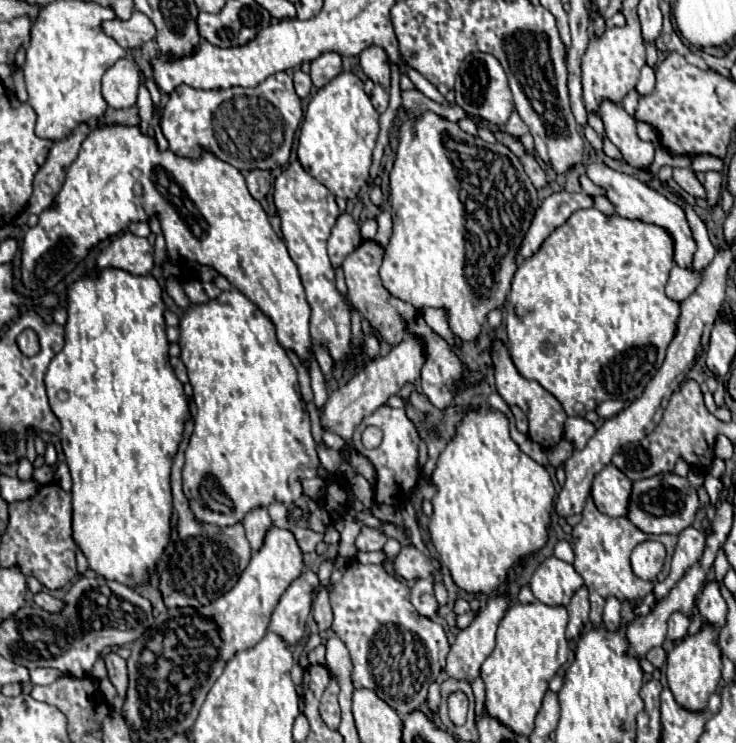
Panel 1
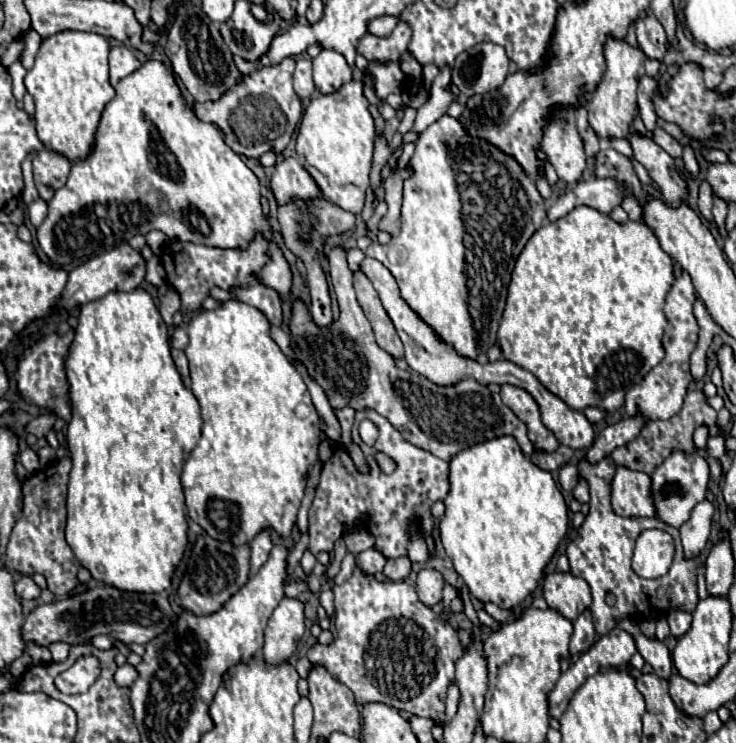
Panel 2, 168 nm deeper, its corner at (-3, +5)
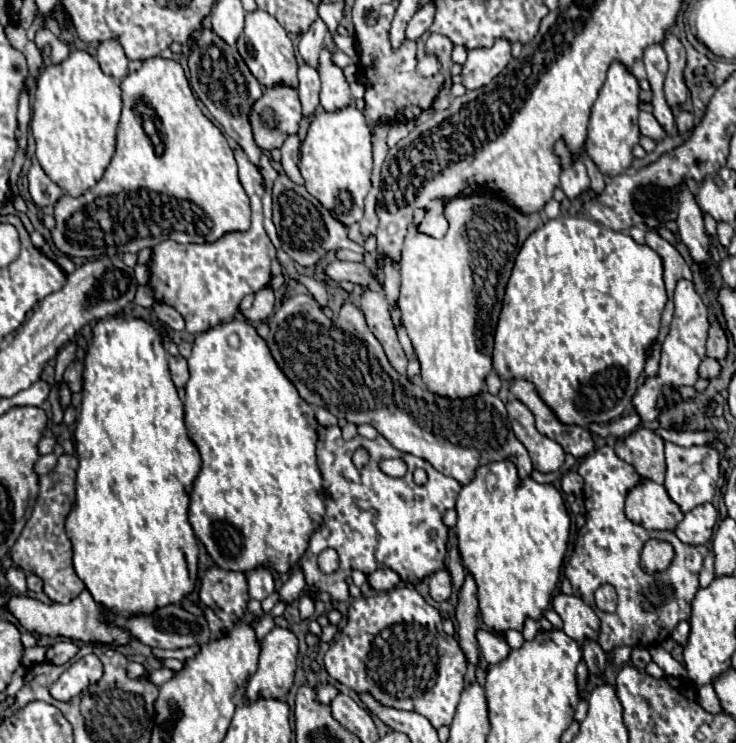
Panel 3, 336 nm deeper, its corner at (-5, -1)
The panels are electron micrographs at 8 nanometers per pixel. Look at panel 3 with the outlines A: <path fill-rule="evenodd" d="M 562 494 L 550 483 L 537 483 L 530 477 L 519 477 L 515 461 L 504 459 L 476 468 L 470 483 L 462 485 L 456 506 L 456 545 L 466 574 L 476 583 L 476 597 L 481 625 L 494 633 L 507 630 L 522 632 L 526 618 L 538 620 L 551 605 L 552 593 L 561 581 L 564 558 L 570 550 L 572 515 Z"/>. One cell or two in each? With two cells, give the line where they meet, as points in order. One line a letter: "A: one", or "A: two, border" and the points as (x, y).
A: one

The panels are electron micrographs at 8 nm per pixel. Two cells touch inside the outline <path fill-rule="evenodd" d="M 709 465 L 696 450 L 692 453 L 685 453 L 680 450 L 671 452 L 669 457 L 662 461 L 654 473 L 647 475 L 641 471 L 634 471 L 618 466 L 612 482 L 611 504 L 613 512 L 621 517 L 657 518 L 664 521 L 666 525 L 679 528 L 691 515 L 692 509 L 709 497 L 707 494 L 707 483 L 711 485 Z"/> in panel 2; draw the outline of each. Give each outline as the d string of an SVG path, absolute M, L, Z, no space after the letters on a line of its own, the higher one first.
M680 450L671 452L669 457L650 475L652 480L651 492L656 518L664 521L666 525L679 528L691 515L692 509L709 497L707 483L711 485L709 465L696 450L685 453Z
M618 466L612 482L613 512L621 517L656 518L650 475Z

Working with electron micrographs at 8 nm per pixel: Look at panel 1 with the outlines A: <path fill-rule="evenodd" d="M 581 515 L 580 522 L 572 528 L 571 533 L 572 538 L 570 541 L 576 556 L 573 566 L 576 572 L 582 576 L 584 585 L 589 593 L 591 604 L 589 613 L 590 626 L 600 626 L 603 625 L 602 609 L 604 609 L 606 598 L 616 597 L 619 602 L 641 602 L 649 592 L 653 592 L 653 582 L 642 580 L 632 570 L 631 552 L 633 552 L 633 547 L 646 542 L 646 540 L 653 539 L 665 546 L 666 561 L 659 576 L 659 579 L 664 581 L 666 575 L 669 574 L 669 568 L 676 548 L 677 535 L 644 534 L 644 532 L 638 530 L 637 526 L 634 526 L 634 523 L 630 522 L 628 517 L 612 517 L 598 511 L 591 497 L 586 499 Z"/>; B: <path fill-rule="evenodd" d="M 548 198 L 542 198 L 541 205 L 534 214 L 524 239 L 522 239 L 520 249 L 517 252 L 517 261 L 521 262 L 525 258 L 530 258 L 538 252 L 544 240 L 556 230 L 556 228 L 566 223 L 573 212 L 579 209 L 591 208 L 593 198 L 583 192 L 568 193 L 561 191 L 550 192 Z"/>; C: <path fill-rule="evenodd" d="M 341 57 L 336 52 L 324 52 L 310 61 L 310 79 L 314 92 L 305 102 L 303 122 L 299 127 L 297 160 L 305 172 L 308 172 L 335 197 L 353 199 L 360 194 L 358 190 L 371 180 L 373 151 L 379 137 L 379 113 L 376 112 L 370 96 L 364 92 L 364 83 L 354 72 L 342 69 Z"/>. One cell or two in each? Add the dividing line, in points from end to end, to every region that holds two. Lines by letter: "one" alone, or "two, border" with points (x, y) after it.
A: one
B: one
C: two, border (342, 70), (329, 82), (314, 90)

